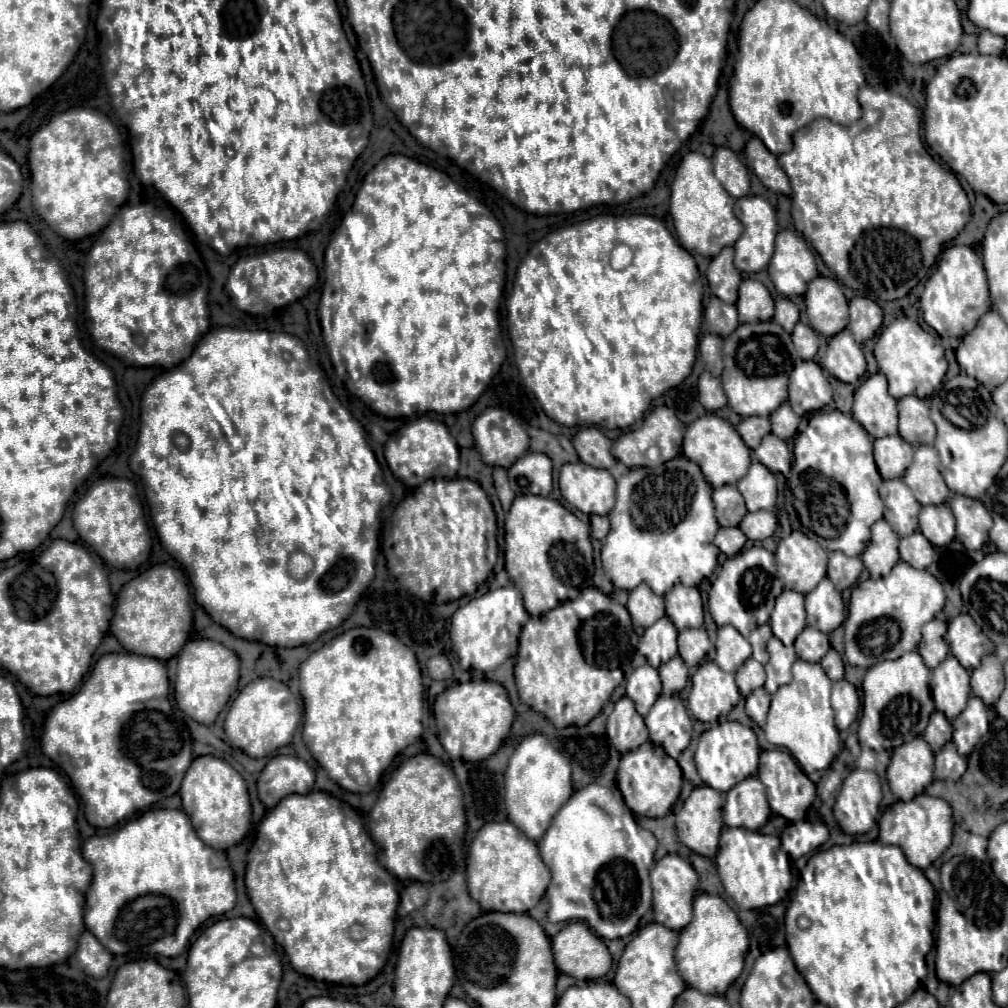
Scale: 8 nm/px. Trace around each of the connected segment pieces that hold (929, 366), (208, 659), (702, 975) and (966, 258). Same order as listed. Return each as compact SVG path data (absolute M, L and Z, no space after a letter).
M898 317L880 331L880 335L876 337L874 357L878 361L878 369L888 379L888 391L894 399L902 399L906 395L914 395L920 399L928 397L942 383L948 369L942 345L908 317Z
M190 639L178 655L178 677L174 683L176 705L202 725L212 725L238 687L238 655L212 639Z
M698 893L694 899L694 917L686 929L680 931L680 943L676 947L676 965L680 977L688 987L700 993L724 995L728 985L742 973L744 957L748 951L748 931L738 921L730 905L710 893Z
M948 247L936 271L924 283L924 293L920 297L920 311L924 321L938 331L942 337L962 337L974 329L976 321L990 309L990 295L982 259L970 247Z

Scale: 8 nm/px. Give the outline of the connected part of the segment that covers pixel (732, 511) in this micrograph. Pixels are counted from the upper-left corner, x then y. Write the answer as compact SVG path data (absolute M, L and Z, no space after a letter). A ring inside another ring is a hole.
M724 485L720 489L714 489L712 501L716 509L716 519L722 527L736 527L748 513L736 485Z

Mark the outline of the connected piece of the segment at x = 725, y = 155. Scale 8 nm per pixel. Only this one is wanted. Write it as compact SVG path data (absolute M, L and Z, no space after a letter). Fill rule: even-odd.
M718 147L712 155L712 165L714 165L714 175L716 179L724 185L724 189L732 197L744 197L750 189L750 179L748 179L748 169L746 165L736 157L736 153L728 147Z

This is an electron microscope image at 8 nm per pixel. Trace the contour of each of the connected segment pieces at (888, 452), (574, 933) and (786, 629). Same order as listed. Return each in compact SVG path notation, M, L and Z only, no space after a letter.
M898 435L874 441L874 461L884 479L898 479L908 469L914 457L914 447Z
M572 921L554 935L552 951L558 971L574 979L598 979L612 967L608 947L582 921Z
M782 591L770 617L772 633L784 643L792 645L800 631L806 627L804 595L794 591Z

